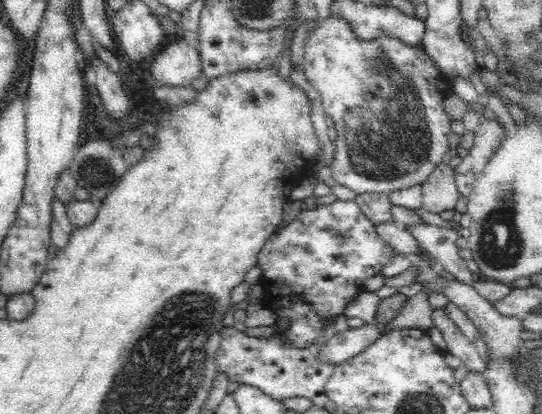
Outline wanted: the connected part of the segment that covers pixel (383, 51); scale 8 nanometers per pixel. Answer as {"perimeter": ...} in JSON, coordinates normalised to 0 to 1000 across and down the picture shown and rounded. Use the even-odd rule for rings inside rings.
{"perimeter":[[[603,41],[585,68],[572,75],[563,97],[561,130],[561,179],[568,196],[589,217],[600,271],[609,278],[616,292],[616,307],[622,316],[622,333],[614,348],[618,353],[611,394],[601,406],[609,428],[618,435],[618,444],[640,452],[655,473],[677,466],[708,466],[732,459],[756,457],[764,449],[777,449],[815,389],[817,370],[827,360],[825,321],[830,316],[832,292],[821,280],[814,258],[814,244],[830,227],[827,213],[827,188],[817,181],[801,155],[801,147],[780,121],[766,116],[764,109],[747,109],[736,94],[723,89],[703,89],[696,99],[666,99],[653,87],[648,68],[624,41]]]}

